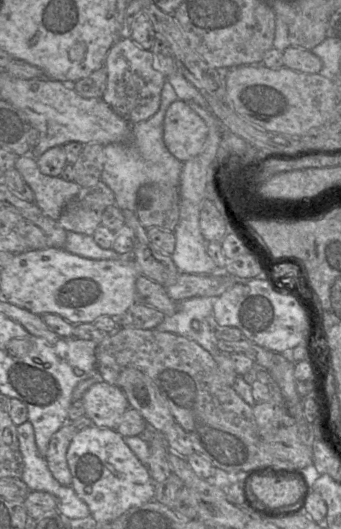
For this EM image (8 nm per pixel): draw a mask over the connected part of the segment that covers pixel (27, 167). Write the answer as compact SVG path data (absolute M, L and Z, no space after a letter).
M31 155L18 156L16 170L34 193L34 203L53 220L58 220L65 206L81 189L75 182L44 175Z

